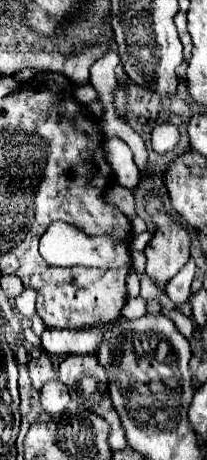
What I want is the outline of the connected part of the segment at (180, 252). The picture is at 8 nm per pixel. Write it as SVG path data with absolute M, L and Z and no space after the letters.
M147 196L147 198L145 198L145 208L147 208L147 212L149 212L153 224L157 226L157 232L155 232L153 240L151 240L149 246L145 248L145 256L147 256L147 268L145 268L145 272L147 272L147 276L153 280L153 284L155 284L161 292L165 292L169 280L171 280L171 278L185 266L185 262L189 260L189 246L191 246L191 244L189 244L189 234L187 234L187 230L185 230L185 226L183 226L181 222L177 222L177 220L173 220L173 218L167 216L167 212L163 210L159 198Z

